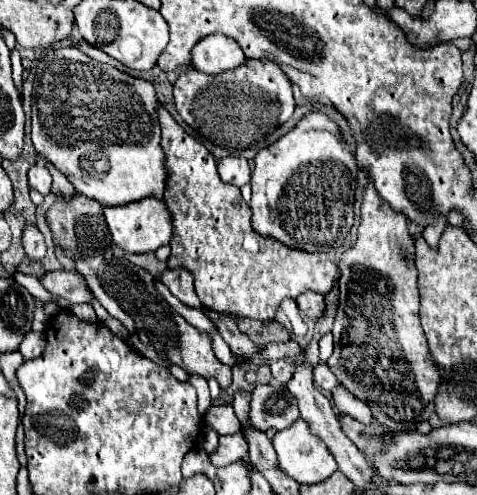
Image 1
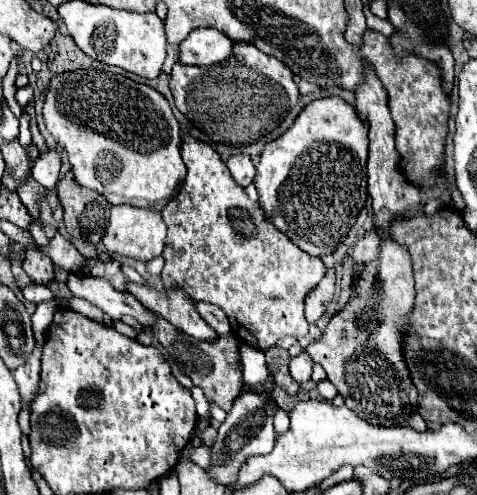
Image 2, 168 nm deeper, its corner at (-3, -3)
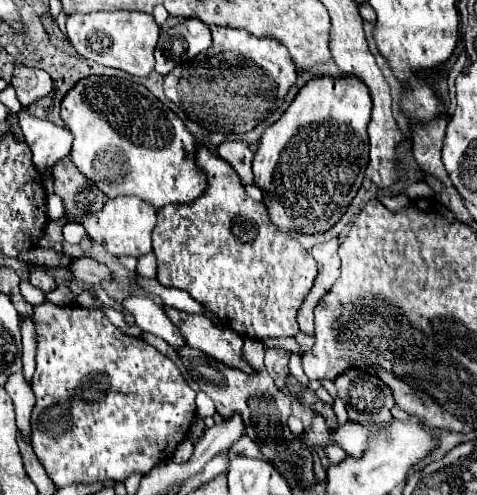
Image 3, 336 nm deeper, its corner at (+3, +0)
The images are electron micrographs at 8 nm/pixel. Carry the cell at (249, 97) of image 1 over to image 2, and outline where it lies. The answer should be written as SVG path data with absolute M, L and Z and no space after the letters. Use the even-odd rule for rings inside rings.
M244 41L234 43L232 57L220 61L218 65L186 67L174 63L170 77L172 77L170 91L180 113L188 117L192 125L198 127L202 133L206 133L212 141L232 147L244 147L248 143L262 139L264 135L274 131L298 103L298 85L294 81L292 69L288 69L288 65L284 65L276 57L266 55L260 49L256 49L252 43L244 43Z

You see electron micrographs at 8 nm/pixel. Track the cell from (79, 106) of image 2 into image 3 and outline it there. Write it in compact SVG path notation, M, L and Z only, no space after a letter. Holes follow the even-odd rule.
M110 76L82 78L66 92L66 98L62 98L60 118L64 128L74 136L70 160L108 198L136 196L150 202L154 208L162 208L166 204L192 202L192 198L202 194L206 178L202 178L202 172L194 162L194 136L188 132L184 122L158 98L154 98L154 94L142 84Z

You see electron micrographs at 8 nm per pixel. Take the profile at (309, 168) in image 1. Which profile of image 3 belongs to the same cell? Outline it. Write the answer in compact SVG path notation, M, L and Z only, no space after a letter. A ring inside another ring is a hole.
M340 74L338 80L332 80L322 76L302 86L284 116L264 130L252 162L254 184L264 192L264 204L268 208L270 220L282 232L324 234L342 218L356 192L360 190L364 170L368 166L366 126L370 120L370 110L370 92L360 78L346 78Z

